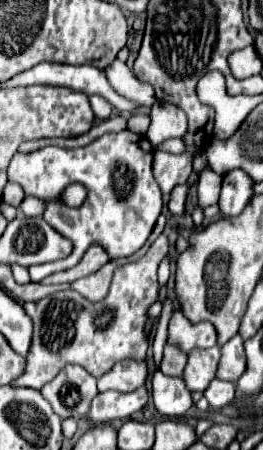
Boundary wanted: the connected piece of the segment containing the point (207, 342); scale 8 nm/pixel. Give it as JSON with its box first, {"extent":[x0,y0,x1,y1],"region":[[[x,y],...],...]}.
{"extent":[169,310,217,352],"region":[[[177,310],[169,320],[169,342],[179,346],[183,352],[193,348],[211,348],[217,344],[217,332],[209,322],[187,322],[185,316]]]}

